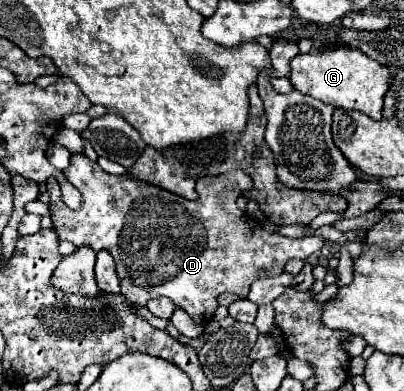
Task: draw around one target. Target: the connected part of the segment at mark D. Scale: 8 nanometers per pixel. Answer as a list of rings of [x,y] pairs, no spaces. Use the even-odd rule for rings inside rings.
[[[75,153],[71,157],[71,165],[65,171],[65,177],[81,191],[83,205],[79,211],[69,209],[61,201],[61,189],[57,181],[47,183],[47,191],[51,195],[51,219],[53,229],[57,231],[59,239],[71,241],[73,245],[89,245],[95,253],[105,249],[113,255],[117,277],[121,279],[121,293],[127,297],[133,305],[147,305],[149,299],[155,297],[169,297],[179,309],[187,311],[191,319],[199,325],[205,325],[213,319],[217,309],[217,297],[225,291],[235,293],[239,297],[247,297],[249,287],[253,281],[261,277],[281,275],[283,267],[289,259],[303,259],[307,261],[311,255],[317,255],[323,247],[323,239],[319,237],[303,237],[303,239],[289,239],[279,233],[267,233],[263,239],[263,229],[245,217],[245,213],[237,207],[237,197],[241,191],[251,189],[251,177],[247,177],[243,171],[229,171],[223,175],[207,175],[197,181],[197,201],[187,201],[171,191],[165,191],[157,185],[133,179],[129,175],[109,175],[105,173],[97,163],[89,161],[83,153]],[[267,235],[275,235],[275,241],[271,243]]]

